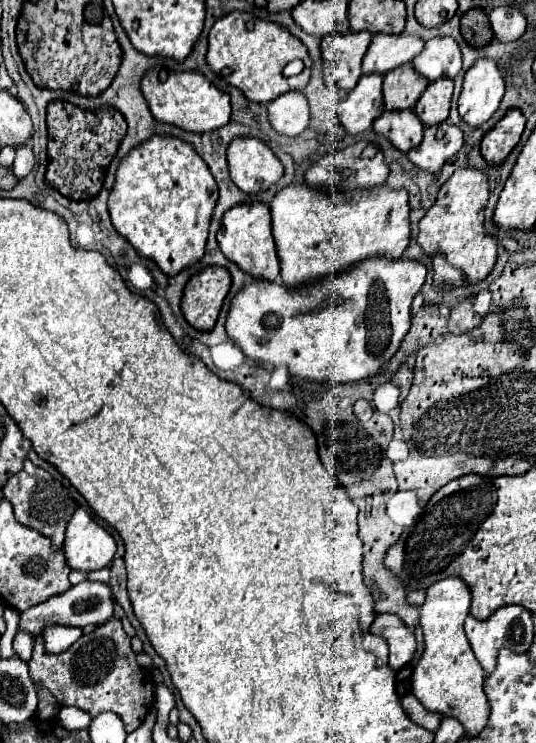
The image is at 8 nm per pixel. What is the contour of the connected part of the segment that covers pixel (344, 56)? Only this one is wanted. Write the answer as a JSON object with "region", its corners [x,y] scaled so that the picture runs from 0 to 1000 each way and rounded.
{"region":[[[690,43],[619,46],[601,51],[604,94],[634,121],[653,124],[675,102],[675,78],[690,62]]]}

